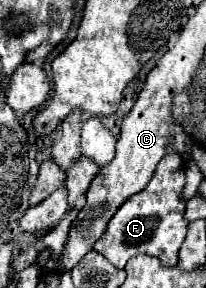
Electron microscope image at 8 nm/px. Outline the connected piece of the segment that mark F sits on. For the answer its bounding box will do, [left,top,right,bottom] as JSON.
[95,154,187,268]

